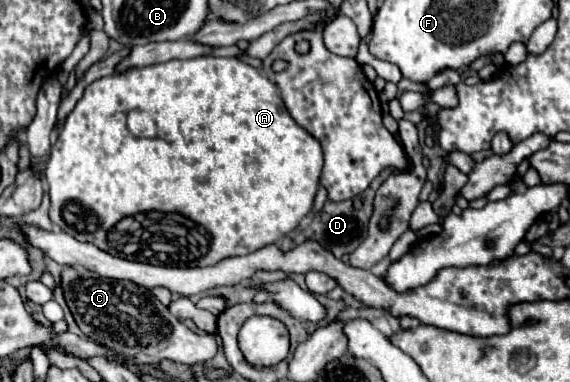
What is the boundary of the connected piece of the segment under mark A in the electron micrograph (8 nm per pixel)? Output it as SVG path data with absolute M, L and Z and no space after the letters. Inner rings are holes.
M221 56L169 60L105 76L91 82L85 88L83 98L65 118L65 124L59 130L59 138L51 148L51 158L45 168L45 178L51 196L49 218L53 224L61 226L61 230L71 234L73 238L81 242L93 242L97 248L113 256L147 264L177 266L177 268L213 266L229 256L251 254L293 232L313 206L313 198L319 188L321 168L323 168L323 150L319 140L291 118L291 114L283 104L277 84L271 82L267 76L263 76L257 68L245 64L239 58L221 58Z

